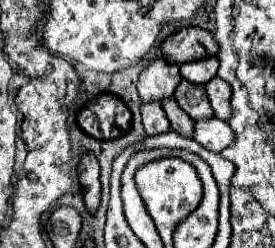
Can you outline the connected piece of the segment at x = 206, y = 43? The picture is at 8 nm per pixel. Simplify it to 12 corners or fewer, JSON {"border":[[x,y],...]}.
{"border":[[182,29],[162,43],[164,59],[176,65],[216,57],[212,33]]}

